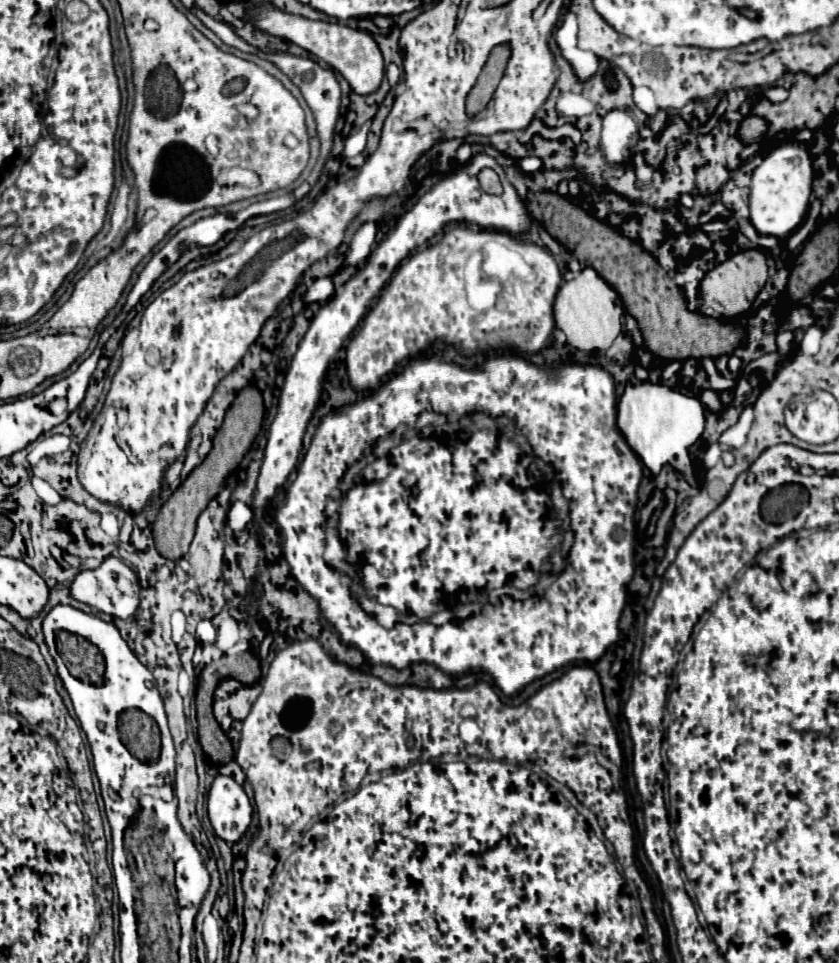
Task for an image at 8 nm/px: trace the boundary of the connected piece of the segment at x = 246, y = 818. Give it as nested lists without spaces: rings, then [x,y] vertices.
[[[216,775],[206,797],[208,819],[216,835],[236,843],[252,821],[252,805],[246,791],[228,775]]]

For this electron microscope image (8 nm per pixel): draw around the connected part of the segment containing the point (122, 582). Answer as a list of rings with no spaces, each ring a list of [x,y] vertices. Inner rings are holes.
[[[106,559],[98,569],[78,573],[72,583],[72,595],[92,609],[120,619],[132,617],[140,605],[140,593],[128,593],[128,579],[124,579],[120,559]]]

